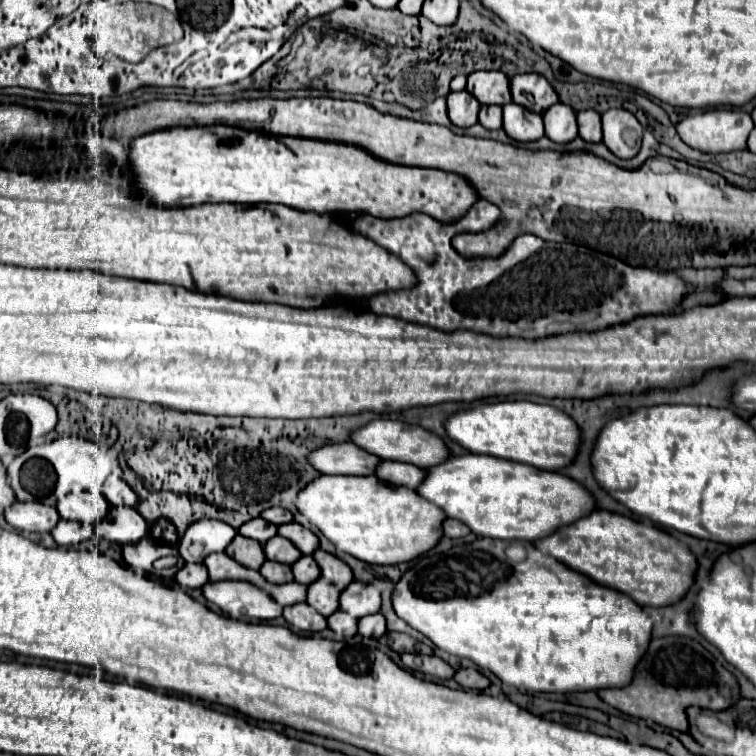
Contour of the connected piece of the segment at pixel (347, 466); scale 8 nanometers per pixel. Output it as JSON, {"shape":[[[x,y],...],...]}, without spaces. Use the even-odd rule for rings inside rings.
{"shape":[[[330,444],[312,450],[308,456],[310,466],[322,474],[374,474],[378,458],[354,448],[354,444]]]}

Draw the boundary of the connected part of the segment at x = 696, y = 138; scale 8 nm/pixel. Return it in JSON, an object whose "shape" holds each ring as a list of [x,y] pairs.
{"shape":[[[716,108],[716,110],[706,110],[694,116],[686,116],[676,124],[678,136],[692,148],[702,150],[702,152],[734,152],[734,150],[744,150],[746,148],[746,138],[750,130],[754,128],[754,122],[748,112],[740,108]]]}

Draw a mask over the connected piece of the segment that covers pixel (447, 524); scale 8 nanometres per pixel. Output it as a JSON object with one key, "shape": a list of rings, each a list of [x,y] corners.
{"shape":[[[446,518],[446,520],[442,522],[442,532],[444,532],[444,536],[448,536],[448,538],[462,538],[462,536],[466,536],[466,534],[470,532],[470,528],[466,528],[466,524],[462,524],[460,520],[450,520],[450,518]]]}

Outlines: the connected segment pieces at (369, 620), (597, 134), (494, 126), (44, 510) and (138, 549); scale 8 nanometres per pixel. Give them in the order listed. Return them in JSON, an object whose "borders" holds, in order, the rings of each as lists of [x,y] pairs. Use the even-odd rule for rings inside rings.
{"borders":[[[[372,614],[358,620],[358,634],[364,638],[380,638],[384,632],[386,632],[386,620],[382,614]]],[[[580,110],[578,112],[578,130],[580,136],[588,142],[600,142],[602,140],[602,126],[600,126],[600,114],[594,110]]],[[[482,106],[478,122],[488,130],[498,130],[502,126],[502,108],[500,106]]],[[[16,502],[14,506],[10,506],[4,514],[6,522],[18,530],[26,530],[26,532],[50,532],[58,520],[60,514],[56,512],[56,508],[46,506],[46,504],[22,504]]],[[[146,538],[146,540],[140,540],[138,544],[126,544],[122,548],[122,556],[132,570],[144,570],[148,574],[156,574],[152,566],[154,560],[162,556],[178,556],[178,550],[166,544],[156,544],[154,538]]]]}

